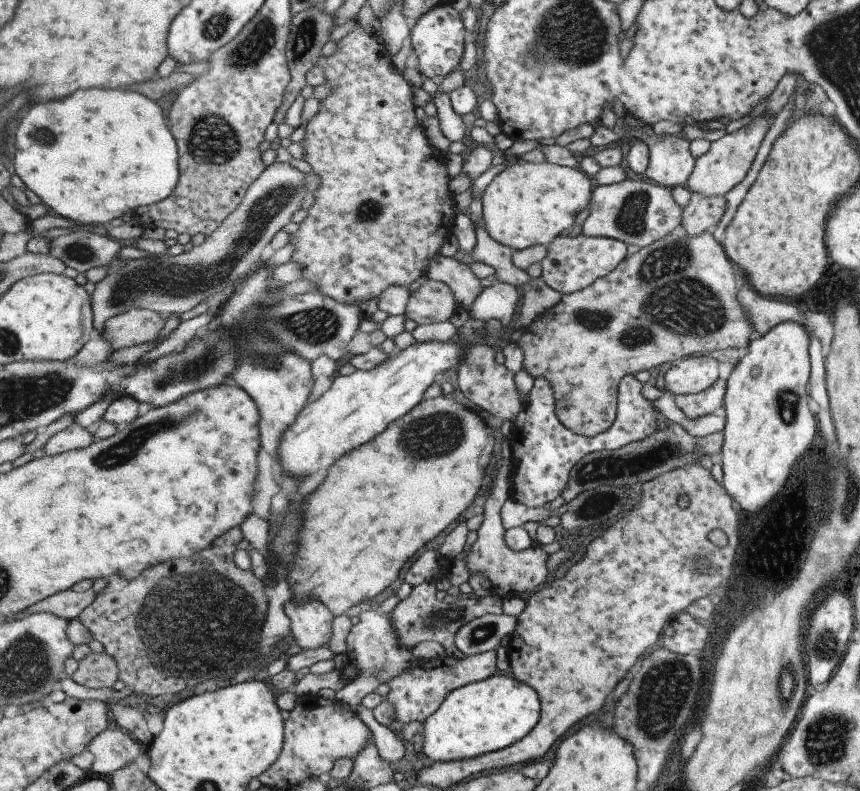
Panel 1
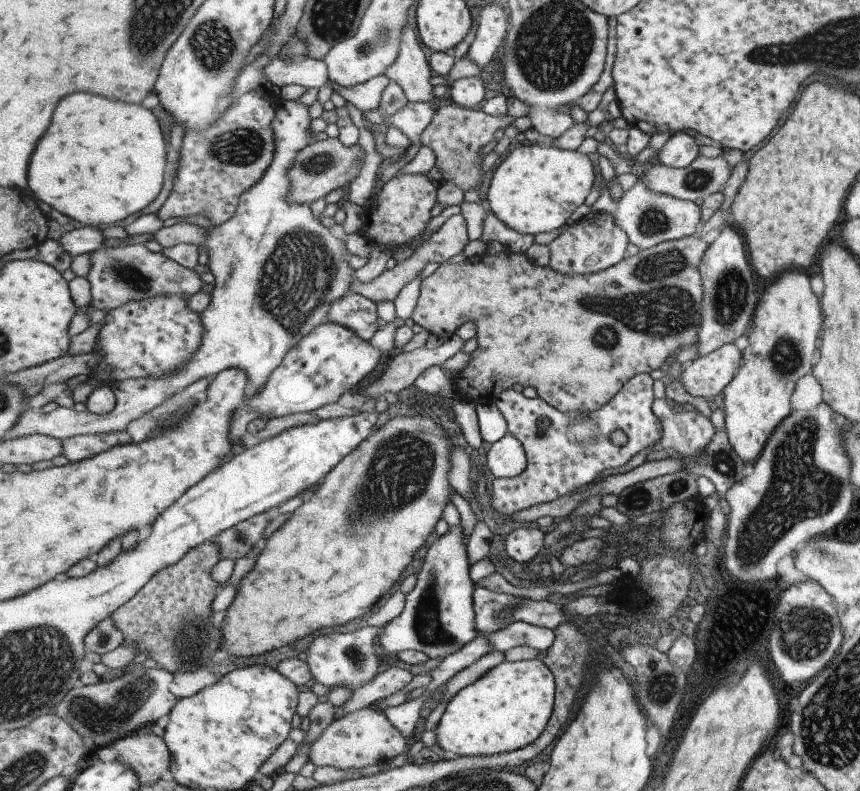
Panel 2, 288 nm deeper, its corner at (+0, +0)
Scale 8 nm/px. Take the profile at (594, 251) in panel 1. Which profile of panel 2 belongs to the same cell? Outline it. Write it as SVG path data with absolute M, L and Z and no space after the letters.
M583 212L575 222L571 222L561 236L557 236L551 246L551 268L559 274L579 274L589 276L601 270L607 270L619 264L625 256L625 248L629 244L627 234L615 224L611 214L593 214Z

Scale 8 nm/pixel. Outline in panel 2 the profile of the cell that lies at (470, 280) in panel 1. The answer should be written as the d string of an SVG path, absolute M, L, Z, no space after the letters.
M463 214L459 216L451 216L437 234L433 234L431 242L425 242L421 248L415 248L413 256L409 260L403 260L399 262L393 270L385 270L379 278L375 278L373 282L369 284L361 284L357 278L355 278L355 284L353 284L353 290L351 292L357 292L357 294L363 294L367 298L371 298L373 302L393 302L399 294L399 288L403 286L409 286L411 282L415 282L419 278L419 272L429 264L429 262L439 262L439 266L443 266L449 258L457 256L457 254L463 254L467 250L467 246L471 244L471 234L467 234L467 218Z

